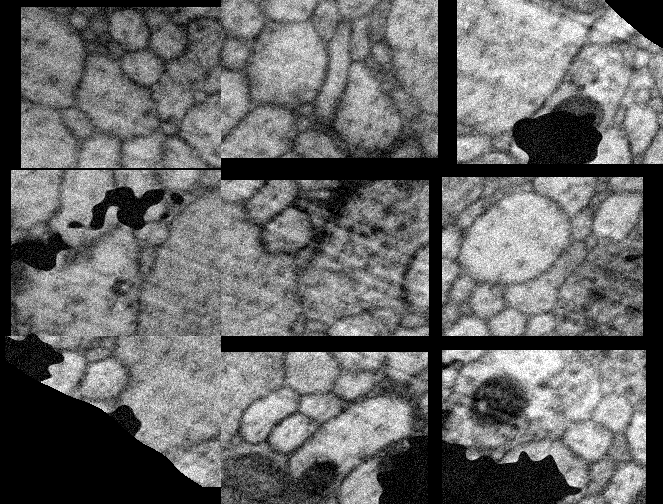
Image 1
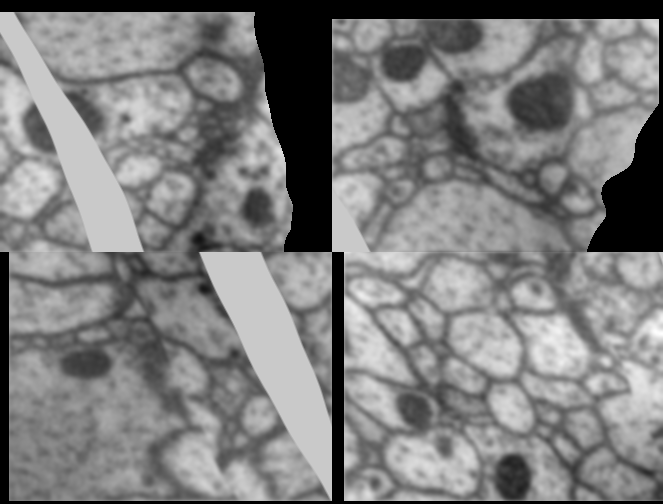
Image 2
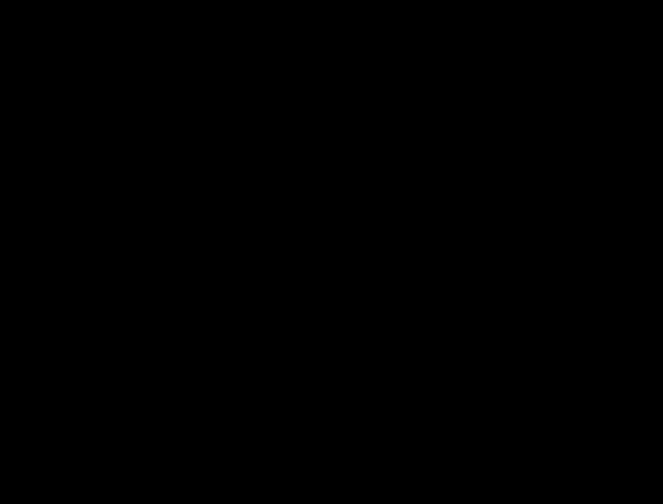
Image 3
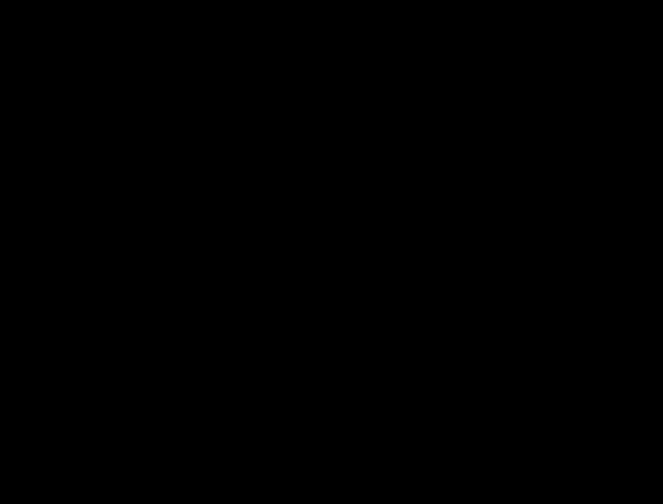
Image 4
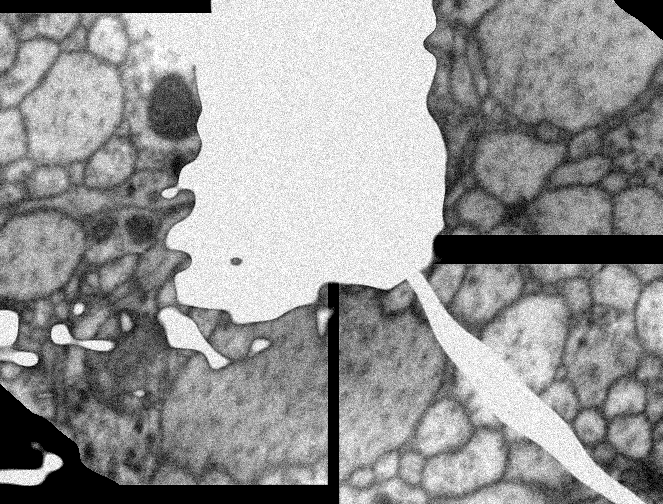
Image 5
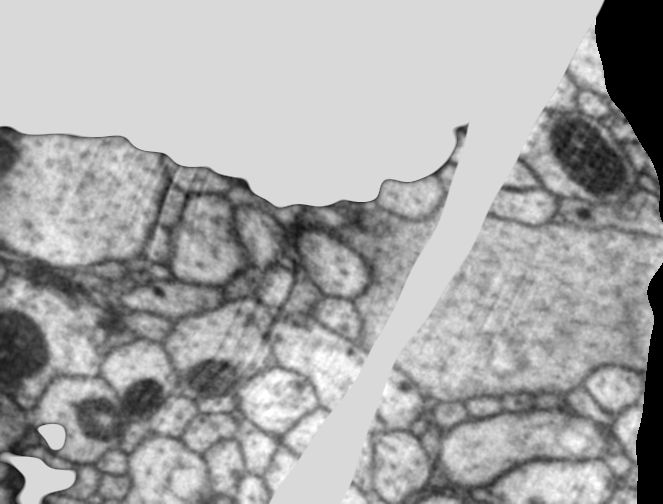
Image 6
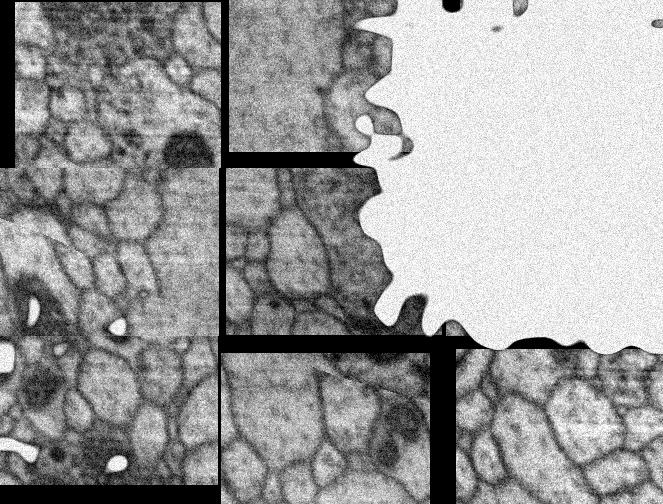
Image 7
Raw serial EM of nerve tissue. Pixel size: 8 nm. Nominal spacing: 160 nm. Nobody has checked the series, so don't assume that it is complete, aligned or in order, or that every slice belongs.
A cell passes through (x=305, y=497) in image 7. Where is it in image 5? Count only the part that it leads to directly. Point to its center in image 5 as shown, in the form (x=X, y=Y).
(x=46, y=181)

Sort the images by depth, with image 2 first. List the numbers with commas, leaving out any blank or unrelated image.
2, 6, 7, 1, 5

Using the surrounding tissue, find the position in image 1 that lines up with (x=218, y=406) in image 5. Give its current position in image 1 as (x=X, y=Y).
(x=204, y=366)

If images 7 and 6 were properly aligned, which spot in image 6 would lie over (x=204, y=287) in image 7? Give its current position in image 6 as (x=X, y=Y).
(x=518, y=269)

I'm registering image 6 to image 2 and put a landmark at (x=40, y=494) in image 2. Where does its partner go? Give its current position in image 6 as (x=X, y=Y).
(x=542, y=247)

